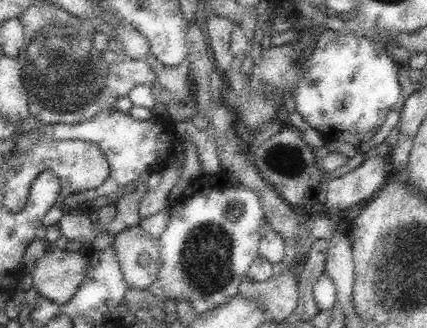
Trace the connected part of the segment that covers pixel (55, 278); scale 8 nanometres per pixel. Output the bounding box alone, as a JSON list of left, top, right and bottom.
[32,245,89,305]

